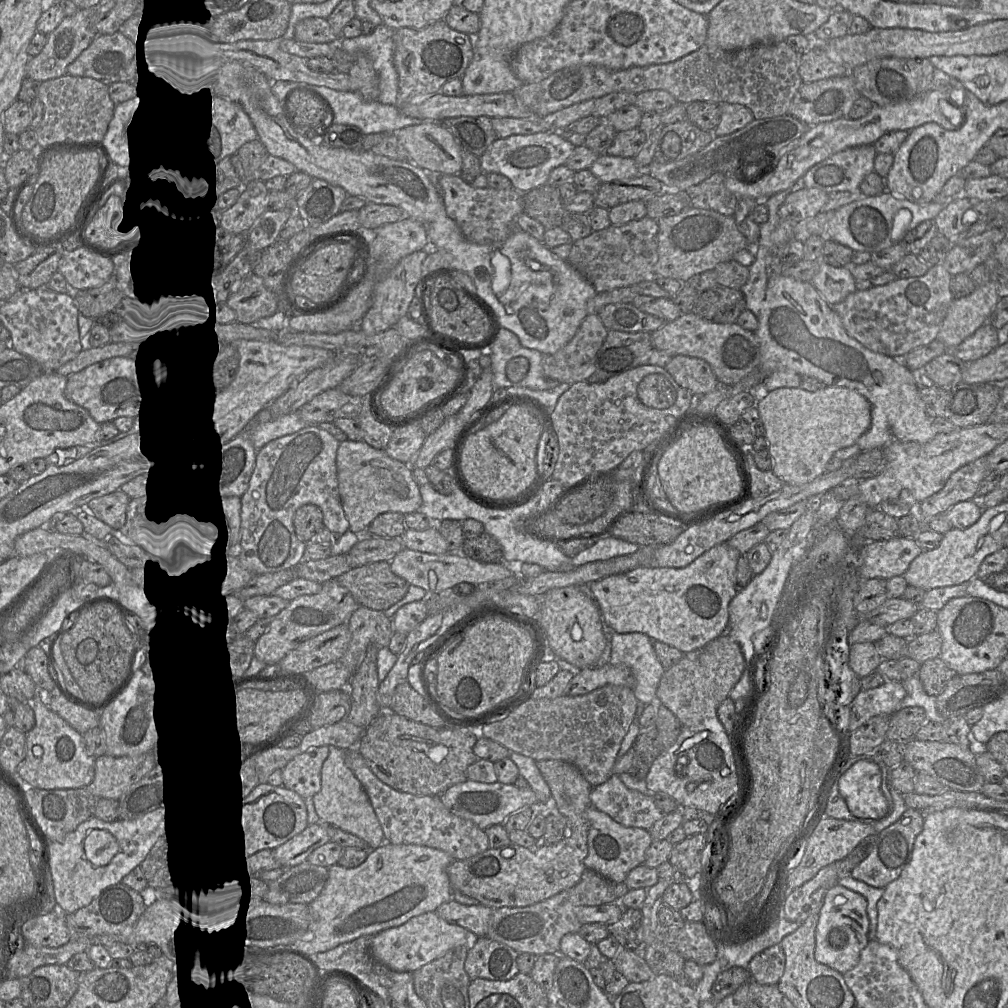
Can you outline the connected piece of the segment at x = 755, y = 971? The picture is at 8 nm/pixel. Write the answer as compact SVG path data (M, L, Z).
M779 943L756 954L747 969L751 979L759 984L777 985L784 973L785 960L784 950Z

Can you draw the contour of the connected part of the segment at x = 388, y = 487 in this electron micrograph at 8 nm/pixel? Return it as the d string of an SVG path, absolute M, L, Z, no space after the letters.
M365 441L340 442L336 454L338 489L349 530L367 535L367 528L380 514L398 512L408 514L418 511L422 504L419 485L414 481L410 464L390 457L384 449L376 449Z

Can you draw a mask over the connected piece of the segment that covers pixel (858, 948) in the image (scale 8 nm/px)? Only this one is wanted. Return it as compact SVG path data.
M834 885L825 895L815 931L815 959L844 974L857 965L862 950L869 942L870 920L866 898L844 886Z

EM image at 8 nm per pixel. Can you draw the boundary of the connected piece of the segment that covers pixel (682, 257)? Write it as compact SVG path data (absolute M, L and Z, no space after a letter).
M691 206L677 215L660 218L657 223L657 259L653 266L653 279L654 276L661 276L686 283L692 276L732 260L736 252L748 247L746 238L736 226L734 216L726 216L714 210Z

